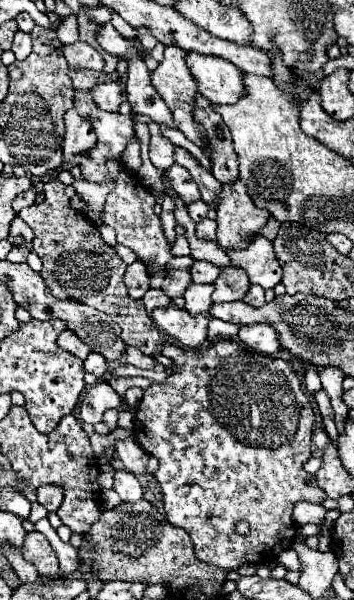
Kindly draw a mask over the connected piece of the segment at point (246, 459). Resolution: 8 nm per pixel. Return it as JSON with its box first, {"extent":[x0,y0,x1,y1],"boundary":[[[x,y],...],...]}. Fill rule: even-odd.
{"extent":[135,340,327,572],"boundary":[[[219,340],[211,346],[205,346],[205,348],[181,348],[181,346],[175,346],[175,344],[167,344],[163,346],[161,350],[163,356],[171,358],[173,360],[173,374],[167,376],[165,382],[161,384],[151,384],[147,390],[145,390],[145,396],[143,400],[139,402],[137,406],[137,412],[135,412],[135,438],[137,442],[151,454],[159,460],[159,468],[155,470],[155,478],[161,486],[161,492],[163,492],[163,506],[165,506],[165,514],[167,514],[167,522],[173,524],[173,526],[179,526],[183,528],[191,540],[193,540],[193,546],[195,546],[195,554],[199,560],[203,562],[209,562],[209,564],[215,564],[227,572],[231,570],[237,570],[241,564],[273,564],[275,558],[279,556],[279,552],[291,548],[293,544],[293,538],[297,536],[297,526],[293,524],[293,506],[301,500],[307,500],[307,502],[323,502],[327,498],[327,494],[317,486],[315,482],[315,476],[307,474],[303,470],[303,464],[311,458],[311,432],[313,432],[313,408],[311,408],[311,402],[309,398],[303,394],[301,390],[301,382],[299,382],[299,376],[295,374],[293,366],[281,358],[273,358],[273,356],[263,356],[255,350],[249,350],[247,346],[235,342],[235,340]],[[237,520],[247,520],[251,524],[251,532],[247,536],[237,536],[233,526]]]}

